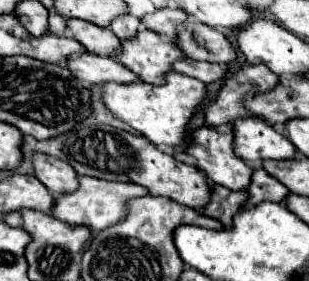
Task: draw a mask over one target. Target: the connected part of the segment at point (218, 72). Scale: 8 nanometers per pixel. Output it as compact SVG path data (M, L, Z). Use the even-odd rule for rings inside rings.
M182 59L174 63L174 71L196 77L204 83L214 83L218 79L224 79L228 73L226 65L220 63L206 63L206 61L192 61L192 59Z

